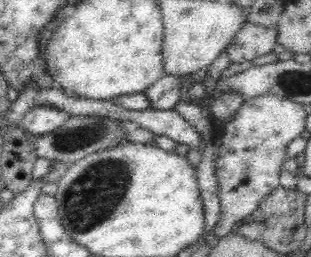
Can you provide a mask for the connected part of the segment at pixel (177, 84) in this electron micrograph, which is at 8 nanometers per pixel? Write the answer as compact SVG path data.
M163 74L153 85L146 87L143 94L150 102L150 110L167 110L181 101L181 92L182 77Z

